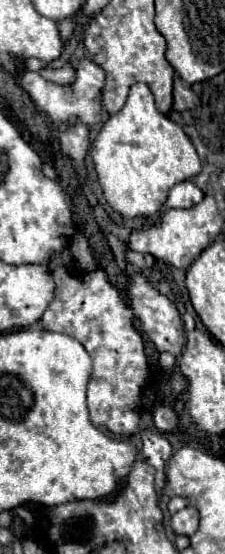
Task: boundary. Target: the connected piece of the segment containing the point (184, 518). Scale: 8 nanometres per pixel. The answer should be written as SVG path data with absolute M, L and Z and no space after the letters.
M186 506L184 510L172 514L170 518L170 526L174 530L174 534L182 534L182 536L192 536L198 530L198 512L192 506Z

